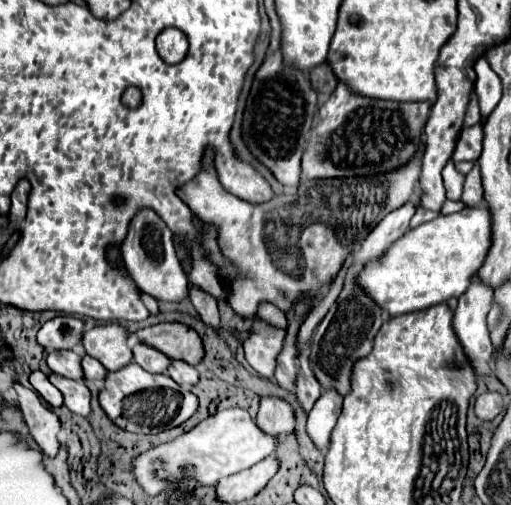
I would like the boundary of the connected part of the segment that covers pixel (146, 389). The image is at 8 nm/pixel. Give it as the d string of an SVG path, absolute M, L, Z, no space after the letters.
M129 363L127 367L107 373L105 387L99 393L99 403L109 419L131 433L161 433L185 423L199 405L199 399L189 387L175 383L165 373L147 373L141 365Z

